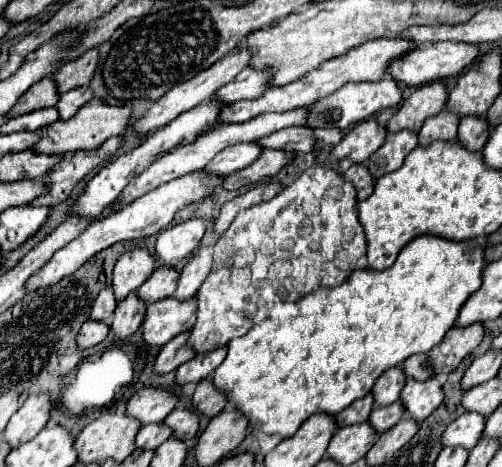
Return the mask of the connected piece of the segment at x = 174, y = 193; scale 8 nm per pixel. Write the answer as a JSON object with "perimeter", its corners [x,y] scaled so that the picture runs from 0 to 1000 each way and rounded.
{"perimeter":[[[402,366],[394,370],[382,370],[382,375],[371,375],[367,383],[347,383],[347,388],[335,388],[303,409],[295,409],[291,418],[283,418],[279,426],[271,426],[267,435],[259,435],[255,443],[247,443],[247,452],[235,452],[235,456],[223,456],[207,469],[195,469],[187,473],[183,482],[175,482],[151,512],[143,512],[131,529],[116,533],[104,555],[84,572],[76,576],[52,606],[52,623],[64,627],[64,623],[76,623],[76,619],[92,619],[100,610],[112,610],[116,602],[124,602],[127,593],[139,593],[147,589],[175,555],[183,555],[191,542],[199,542],[203,533],[235,520],[235,516],[255,516],[255,512],[279,512],[279,507],[295,507],[295,503],[307,503],[307,499],[319,499],[343,469],[347,469],[347,456],[355,448],[363,448],[367,439],[382,435],[382,430],[398,430],[406,422],[414,422],[430,392],[442,388],[442,383],[430,383],[422,375],[406,375]]]}

